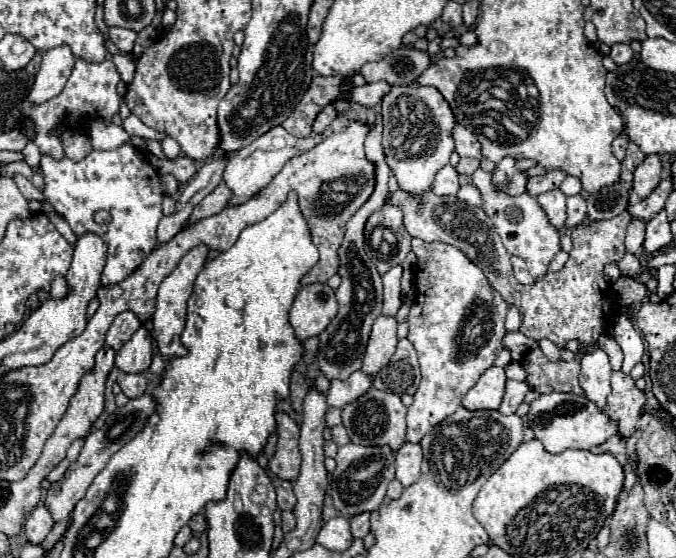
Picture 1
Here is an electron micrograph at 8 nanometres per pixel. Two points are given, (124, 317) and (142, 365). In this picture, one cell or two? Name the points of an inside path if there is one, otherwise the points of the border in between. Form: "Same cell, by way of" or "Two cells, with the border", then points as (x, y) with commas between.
Two cells, with the border (116, 351), (120, 350), (130, 340), (132, 334), (143, 325)

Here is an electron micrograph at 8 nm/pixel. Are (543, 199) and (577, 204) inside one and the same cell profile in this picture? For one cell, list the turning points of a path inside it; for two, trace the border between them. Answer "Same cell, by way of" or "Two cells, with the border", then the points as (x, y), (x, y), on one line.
Two cells, with the border (565, 228), (567, 220), (567, 197)

